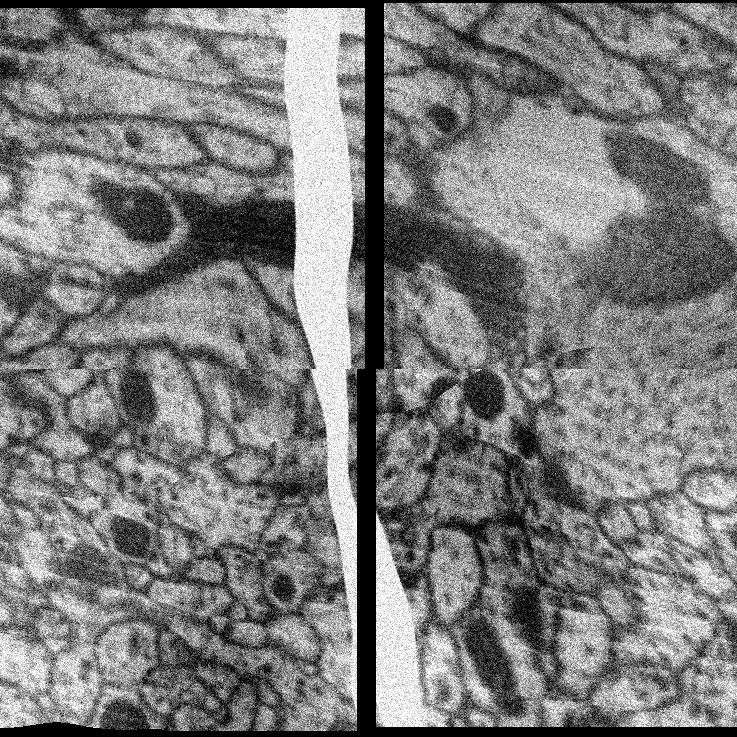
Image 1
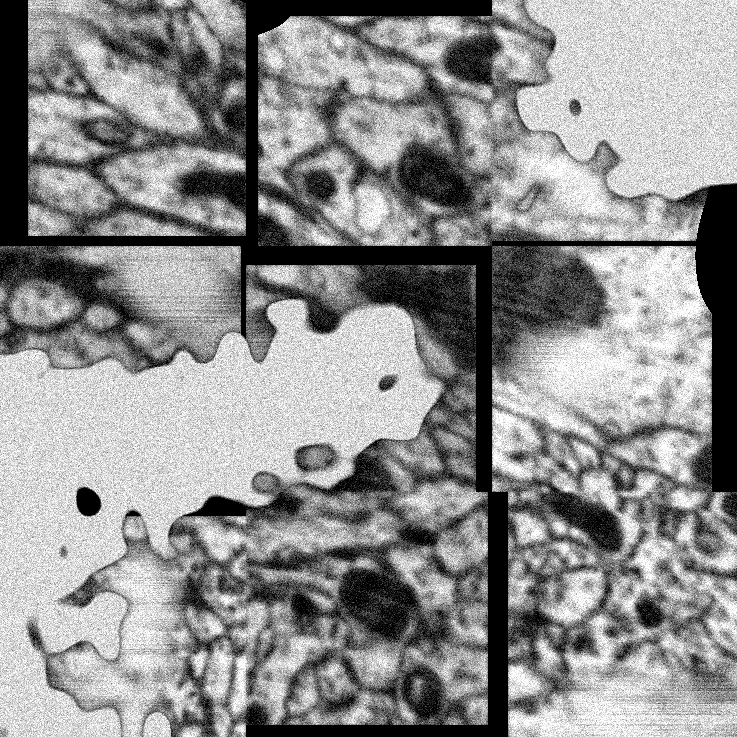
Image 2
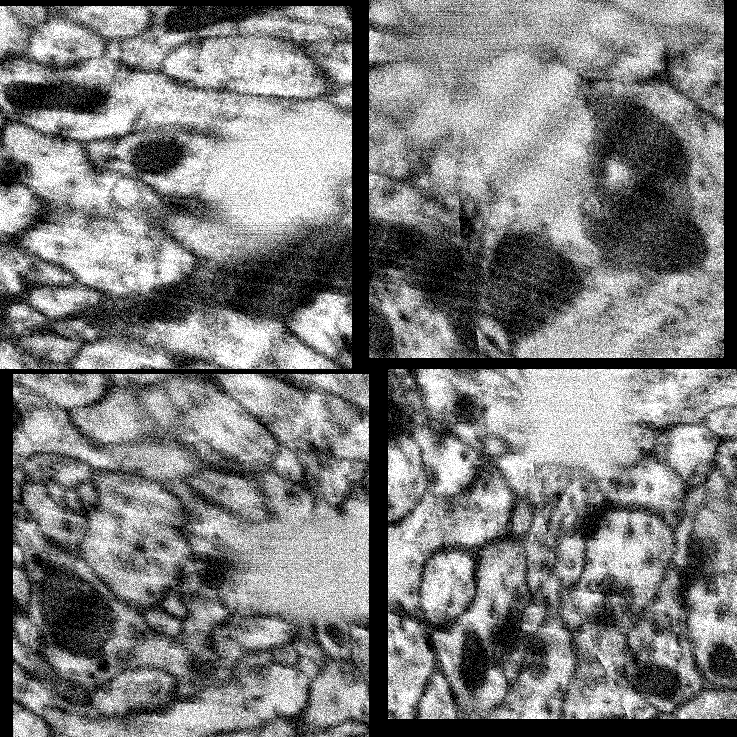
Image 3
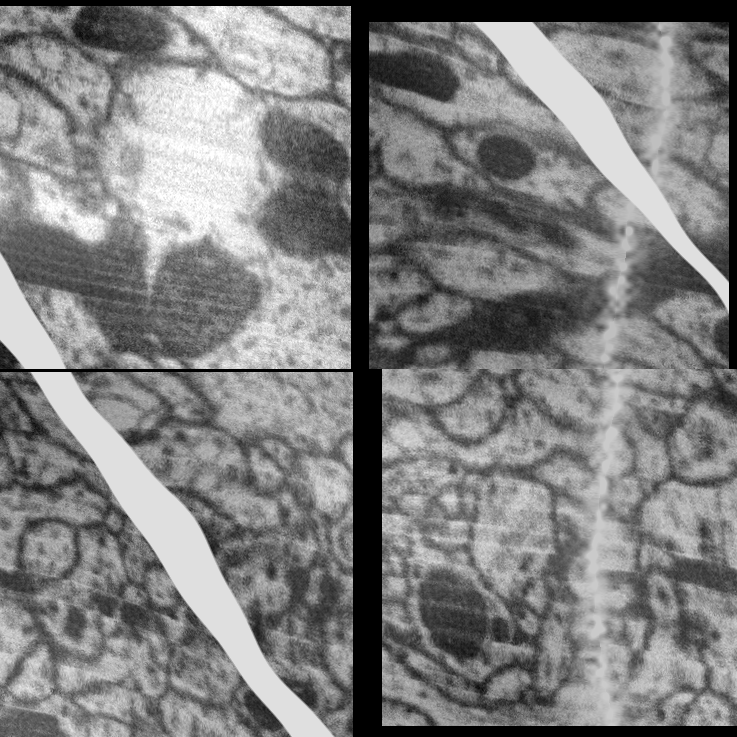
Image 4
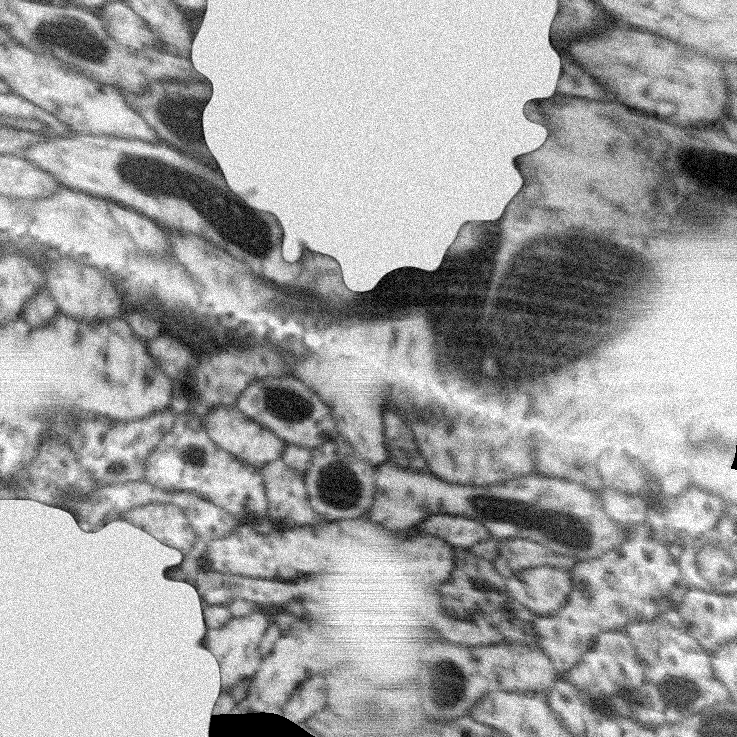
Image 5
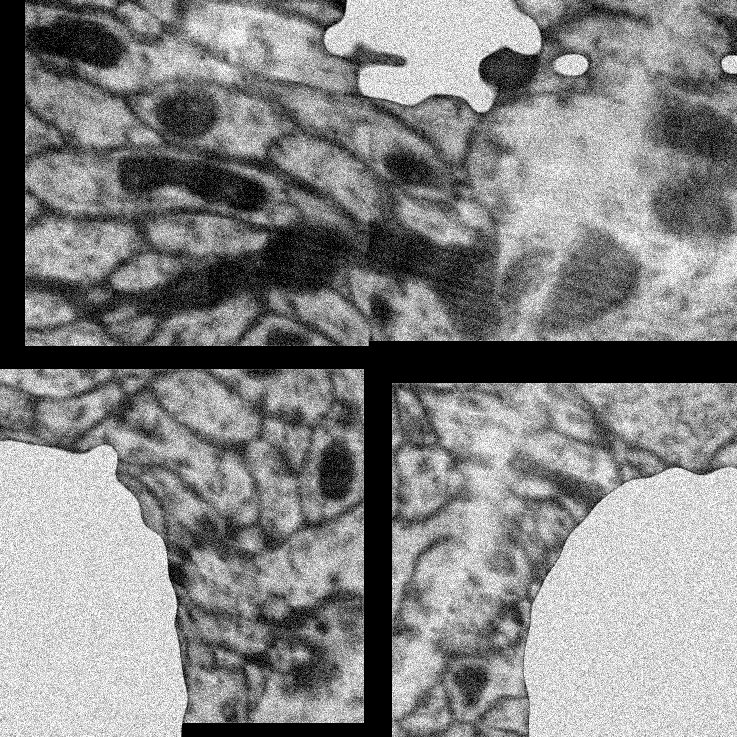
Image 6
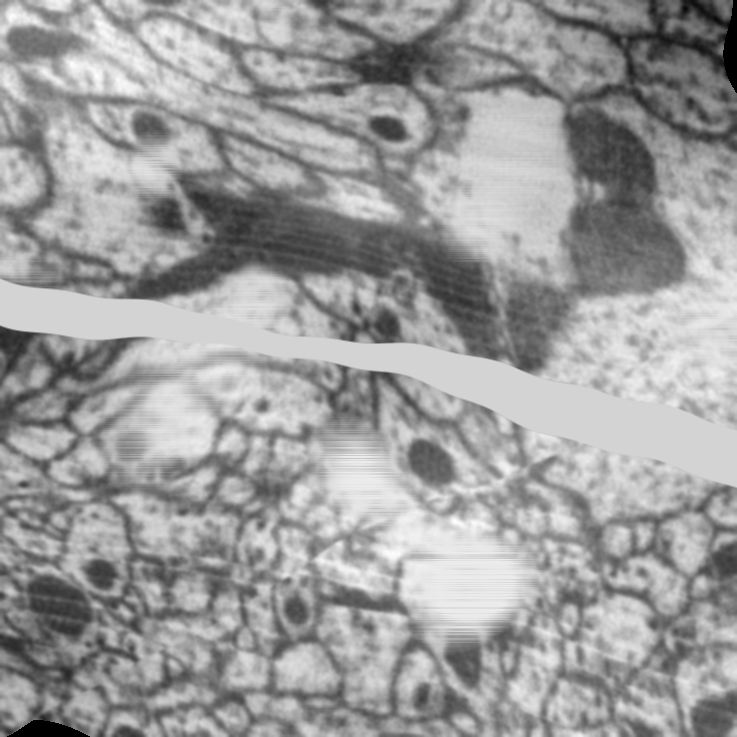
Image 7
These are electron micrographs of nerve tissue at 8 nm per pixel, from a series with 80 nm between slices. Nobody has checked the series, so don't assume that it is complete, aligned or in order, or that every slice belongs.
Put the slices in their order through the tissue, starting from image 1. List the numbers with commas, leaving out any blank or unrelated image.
1, 7, 3, 4, 6, 5, 2

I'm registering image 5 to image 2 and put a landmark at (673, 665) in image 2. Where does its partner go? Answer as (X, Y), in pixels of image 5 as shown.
(642, 660)

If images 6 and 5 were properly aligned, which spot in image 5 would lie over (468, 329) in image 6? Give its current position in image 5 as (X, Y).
(453, 367)

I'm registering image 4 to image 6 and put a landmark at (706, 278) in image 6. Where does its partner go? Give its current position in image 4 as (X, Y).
(330, 285)

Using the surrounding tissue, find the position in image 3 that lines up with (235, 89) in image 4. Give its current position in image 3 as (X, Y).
(576, 81)

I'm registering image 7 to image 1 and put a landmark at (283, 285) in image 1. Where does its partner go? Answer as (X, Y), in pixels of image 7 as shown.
(317, 286)

